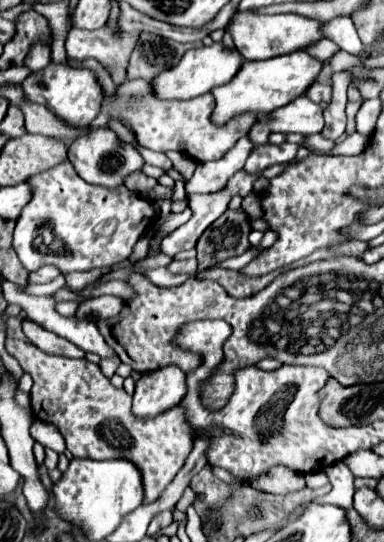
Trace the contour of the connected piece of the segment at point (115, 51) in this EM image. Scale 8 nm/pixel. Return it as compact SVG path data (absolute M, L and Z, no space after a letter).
M72 28L66 38L66 56L72 62L80 62L86 58L96 58L114 78L116 84L126 80L128 56L138 42L136 34L112 34L108 28L100 28L94 32Z

